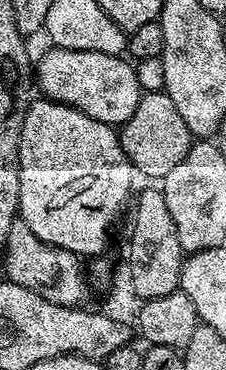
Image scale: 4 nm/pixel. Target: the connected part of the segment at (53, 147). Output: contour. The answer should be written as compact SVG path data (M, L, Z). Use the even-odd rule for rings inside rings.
M31 100L26 108L24 127L20 131L20 220L36 238L52 248L63 248L81 259L94 257L105 251L122 208L125 205L127 208L135 192L136 170L128 155L124 155L122 139L115 126L97 122L63 102L39 100Z

